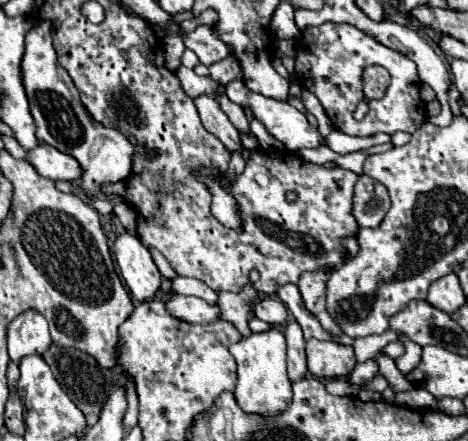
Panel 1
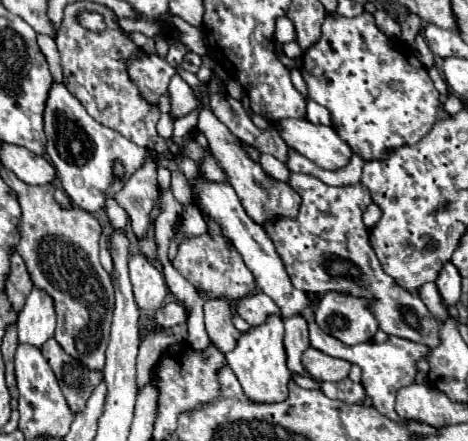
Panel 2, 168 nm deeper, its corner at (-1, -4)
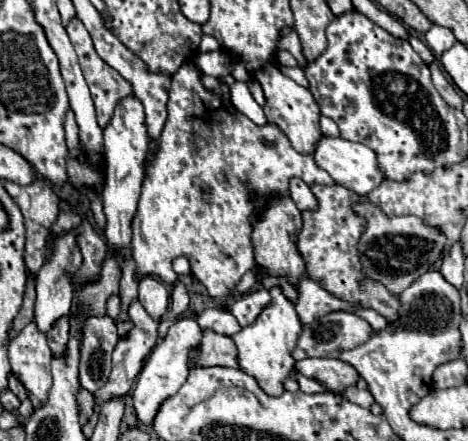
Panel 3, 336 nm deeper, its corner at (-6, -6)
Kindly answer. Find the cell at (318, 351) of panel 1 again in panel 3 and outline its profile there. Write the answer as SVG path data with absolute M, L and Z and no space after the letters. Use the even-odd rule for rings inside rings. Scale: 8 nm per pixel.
M305 358L299 360L295 368L331 392L343 392L345 388L355 386L359 380L359 372L351 364L333 358Z

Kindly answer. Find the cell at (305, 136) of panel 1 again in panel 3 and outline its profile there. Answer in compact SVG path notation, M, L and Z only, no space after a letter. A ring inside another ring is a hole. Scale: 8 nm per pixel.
M323 136L319 140L319 146L315 148L313 156L315 156L315 162L325 172L329 172L329 176L337 184L345 186L347 190L351 190L351 192L355 192L355 194L359 194L363 198L367 198L385 180L385 176L383 176L383 172L379 168L375 152L369 146L363 146L359 142L347 142L343 138L327 138L327 136Z

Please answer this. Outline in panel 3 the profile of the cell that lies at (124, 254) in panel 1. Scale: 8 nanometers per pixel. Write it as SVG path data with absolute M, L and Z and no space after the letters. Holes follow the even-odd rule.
M147 276L139 282L139 302L153 320L159 320L169 308L169 290L161 280Z

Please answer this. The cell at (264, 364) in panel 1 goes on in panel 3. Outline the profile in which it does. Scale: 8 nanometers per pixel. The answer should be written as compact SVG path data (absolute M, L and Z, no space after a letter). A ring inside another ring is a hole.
M273 286L269 290L271 302L263 308L263 312L257 316L257 320L245 328L241 328L237 334L233 334L233 342L239 350L239 366L243 372L257 378L259 386L267 390L267 394L281 394L283 392L283 380L291 374L295 360L291 358L291 350L297 344L297 338L301 334L301 320L297 316L295 304L285 298L283 290L279 286Z

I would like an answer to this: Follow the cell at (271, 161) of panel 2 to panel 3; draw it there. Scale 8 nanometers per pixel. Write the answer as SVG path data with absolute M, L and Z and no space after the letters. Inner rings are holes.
M293 178L291 186L289 186L289 192L291 192L291 200L297 204L297 208L301 212L303 210L317 210L319 208L319 202L317 202L315 194L311 192L311 188L303 180Z

